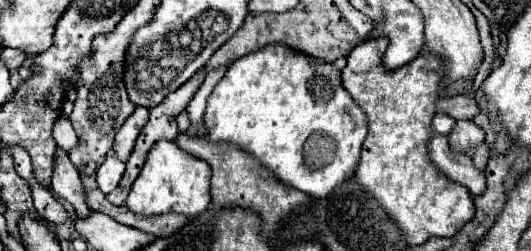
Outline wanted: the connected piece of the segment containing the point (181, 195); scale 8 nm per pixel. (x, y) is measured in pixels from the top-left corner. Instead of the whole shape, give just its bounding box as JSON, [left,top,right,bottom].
[127,139,211,217]

